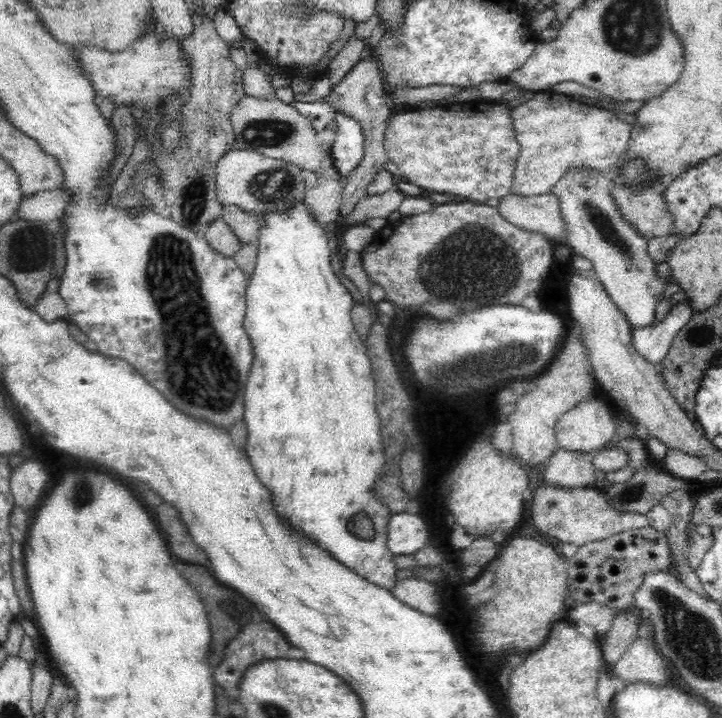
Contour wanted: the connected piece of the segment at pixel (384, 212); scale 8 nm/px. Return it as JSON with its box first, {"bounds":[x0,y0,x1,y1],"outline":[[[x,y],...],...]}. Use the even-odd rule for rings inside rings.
{"bounds":[344,188,405,228],"outline":[[[396,188],[379,195],[368,195],[358,200],[352,212],[344,217],[344,226],[350,228],[372,218],[386,218],[390,212],[398,210],[404,197],[405,195]]]}

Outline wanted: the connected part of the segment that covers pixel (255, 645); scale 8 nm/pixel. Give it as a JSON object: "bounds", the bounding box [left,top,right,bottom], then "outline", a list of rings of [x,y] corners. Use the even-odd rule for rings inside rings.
{"bounds":[212,621,288,688],"outline":[[[268,621],[260,622],[260,624],[248,624],[239,630],[240,634],[228,642],[226,652],[224,652],[222,660],[218,666],[212,668],[212,678],[216,680],[214,684],[222,686],[222,688],[234,688],[238,684],[238,678],[244,674],[247,666],[260,662],[264,658],[282,658],[288,652],[288,643],[282,636],[282,633]]]}

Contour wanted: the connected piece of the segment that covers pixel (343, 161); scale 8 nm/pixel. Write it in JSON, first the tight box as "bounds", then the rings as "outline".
{"bounds":[330,112,365,174],"outline":[[[336,112],[337,118],[335,142],[332,144],[330,156],[333,160],[334,168],[340,174],[349,174],[362,160],[363,141],[365,136],[363,128],[356,120]]]}

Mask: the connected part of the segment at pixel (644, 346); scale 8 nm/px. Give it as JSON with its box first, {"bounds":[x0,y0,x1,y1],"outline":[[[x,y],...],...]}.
{"bounds":[632,302,694,366],"outline":[[[690,302],[673,305],[663,320],[652,327],[632,333],[635,350],[650,364],[660,366],[678,334],[693,318],[694,307]]]}

